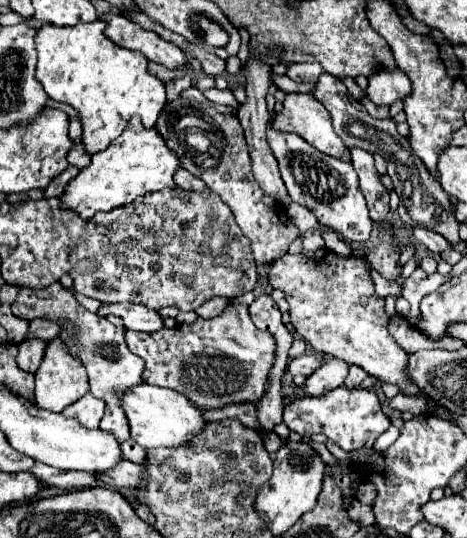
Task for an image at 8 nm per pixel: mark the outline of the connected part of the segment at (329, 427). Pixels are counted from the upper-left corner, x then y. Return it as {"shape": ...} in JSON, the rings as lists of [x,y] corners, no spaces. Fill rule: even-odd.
{"shape":[[[339,386],[321,398],[301,398],[291,402],[285,408],[283,422],[289,426],[289,430],[301,436],[311,436],[321,432],[347,452],[353,452],[359,448],[373,448],[375,440],[391,426],[373,390],[365,390],[365,388],[349,390],[345,386]]]}

